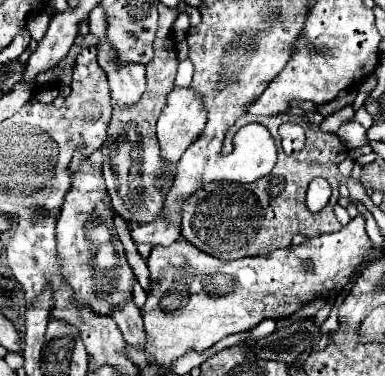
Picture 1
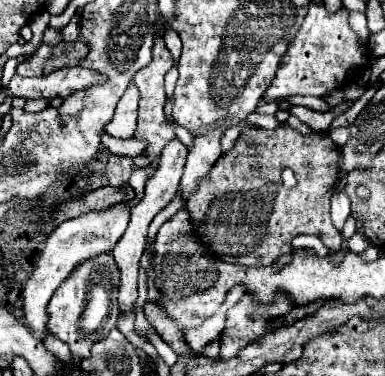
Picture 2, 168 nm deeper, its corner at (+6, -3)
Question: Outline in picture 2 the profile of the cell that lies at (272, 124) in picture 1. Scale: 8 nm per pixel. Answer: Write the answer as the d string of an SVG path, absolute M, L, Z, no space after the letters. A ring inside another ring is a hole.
M246 124L234 148L224 156L220 156L212 172L208 172L208 180L200 182L200 188L192 192L192 200L188 200L186 204L188 212L192 214L194 228L208 254L230 264L270 266L278 256L292 250L290 242L298 234L316 234L332 252L336 252L342 246L342 236L330 220L330 196L334 194L334 186L338 180L338 158L340 148L336 142L332 142L328 132L300 134L290 126L278 126L276 130L262 130ZM254 146L258 150L254 150ZM306 156L312 160L312 166L302 164L302 158ZM284 168L290 168L296 174L298 184L292 192L288 192L280 180L280 172ZM196 216L206 216L206 220L196 222Z

